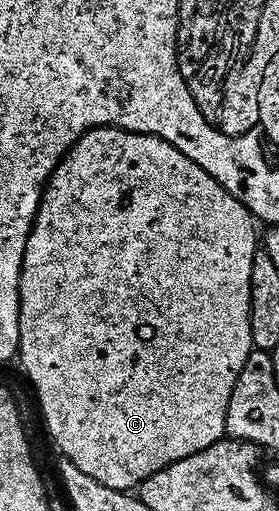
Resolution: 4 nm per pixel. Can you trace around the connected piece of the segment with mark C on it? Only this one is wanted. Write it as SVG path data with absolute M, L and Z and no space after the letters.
M92 128L58 162L56 169L50 174L50 178L44 185L44 192L40 196L40 205L36 211L36 217L32 223L32 229L26 242L26 250L22 258L22 270L20 271L20 317L18 318L18 334L20 335L20 350L18 361L24 367L24 372L28 375L28 380L32 383L32 388L36 391L36 400L40 403L40 412L44 415L44 424L48 427L48 436L56 443L56 448L61 453L63 459L74 462L82 474L90 474L90 478L102 481L106 486L121 490L132 490L139 485L141 480L150 478L158 470L186 458L190 454L198 454L198 450L206 450L214 442L225 439L226 433L226 410L230 402L232 384L238 382L240 367L246 363L250 351L250 341L248 333L248 314L249 314L249 264L254 261L254 256L258 249L258 236L248 232L248 227L254 224L254 217L234 194L230 194L202 166L198 166L182 150L170 146L162 138L154 134L138 134L137 132L127 132L121 128Z

